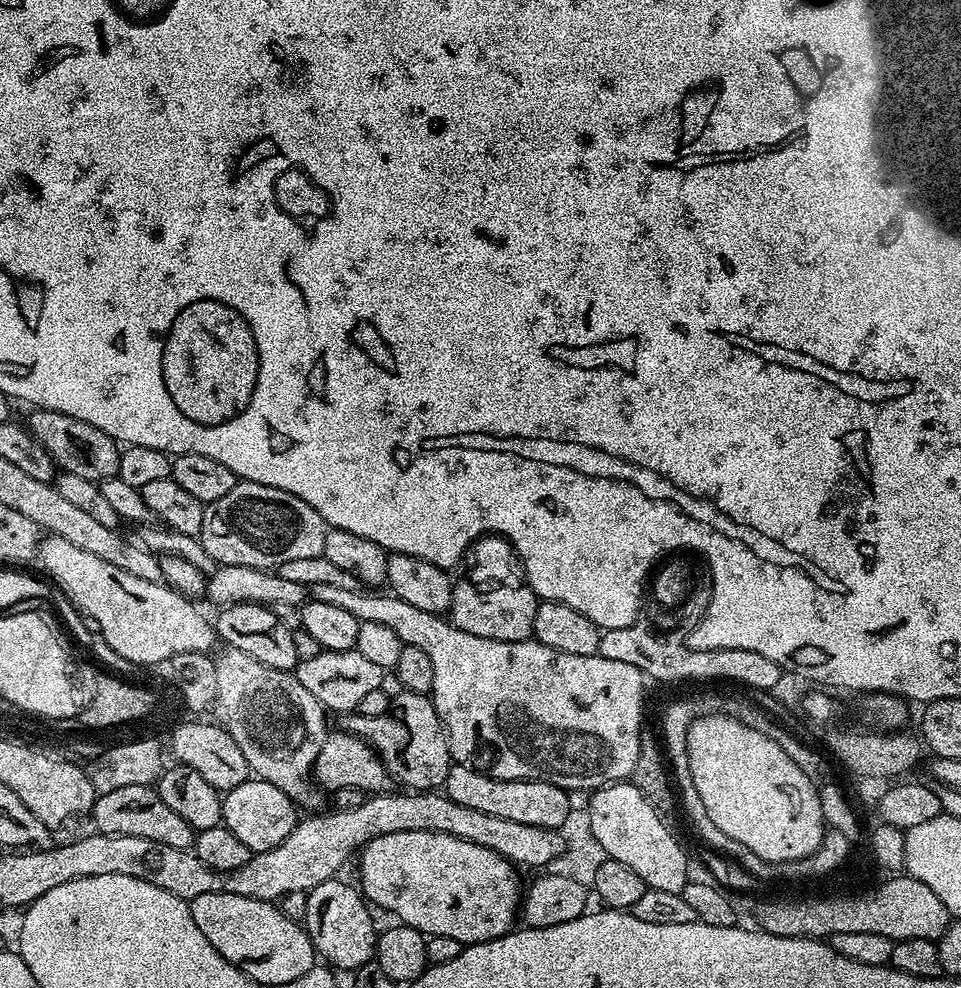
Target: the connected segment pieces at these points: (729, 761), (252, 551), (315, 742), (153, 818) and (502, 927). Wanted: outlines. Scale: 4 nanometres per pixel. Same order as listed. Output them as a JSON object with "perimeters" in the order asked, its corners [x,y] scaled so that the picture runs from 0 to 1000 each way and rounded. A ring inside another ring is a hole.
{"perimeters":[[[[728,725],[717,737],[716,763],[718,786],[735,818],[735,825],[757,848],[762,848],[801,873],[839,869],[848,864],[857,852],[860,835],[850,795],[795,741],[781,738],[760,725]]],[[[250,486],[227,508],[212,511],[212,534],[208,538],[208,552],[225,567],[226,572],[260,573],[261,575],[290,576],[293,569],[306,565],[331,565],[342,538],[335,520],[314,504],[285,492]]],[[[234,655],[232,659],[230,664],[224,665],[227,694],[223,717],[229,720],[228,732],[239,743],[239,747],[248,751],[263,786],[289,796],[289,800],[297,802],[309,815],[317,814],[320,820],[328,819],[325,817],[332,812],[334,803],[327,797],[323,782],[331,759],[335,759],[335,751],[343,740],[338,717],[304,680],[277,674],[252,662],[252,658],[247,656]]],[[[127,796],[127,800],[114,800],[114,804],[101,805],[96,816],[94,829],[100,833],[99,841],[110,846],[134,846],[135,848],[156,848],[156,852],[169,852],[169,856],[181,856],[193,860],[202,854],[202,839],[198,832],[177,820],[173,812],[169,812],[165,801],[161,797]]],[[[419,842],[389,848],[379,855],[374,866],[373,895],[378,906],[392,920],[409,923],[415,934],[434,939],[442,948],[460,945],[464,949],[473,949],[480,957],[501,955],[525,947],[538,934],[543,912],[543,895],[541,897],[537,888],[538,880],[527,868],[514,864],[514,860],[506,860],[506,856],[497,856],[468,844]]]]}

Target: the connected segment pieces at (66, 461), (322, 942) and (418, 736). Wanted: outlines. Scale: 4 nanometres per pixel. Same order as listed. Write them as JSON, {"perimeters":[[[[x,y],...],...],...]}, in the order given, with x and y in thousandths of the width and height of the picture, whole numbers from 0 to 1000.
{"perimeters":[[[[30,416],[27,432],[35,444],[46,452],[48,460],[58,469],[59,475],[82,480],[84,484],[94,484],[101,488],[122,481],[125,477],[126,450],[114,443],[102,431],[73,423],[63,417]]],[[[347,889],[325,899],[320,904],[318,929],[314,934],[323,953],[329,959],[330,969],[338,977],[350,982],[369,982],[378,976],[388,975],[393,938],[387,932],[388,920],[377,906],[376,900],[370,897],[365,899],[360,892],[354,890]]],[[[420,699],[405,707],[402,723],[371,724],[369,728],[369,744],[382,748],[413,795],[439,802],[461,799],[464,783],[470,778],[472,770],[466,758],[466,742],[456,727],[448,703]]]]}

